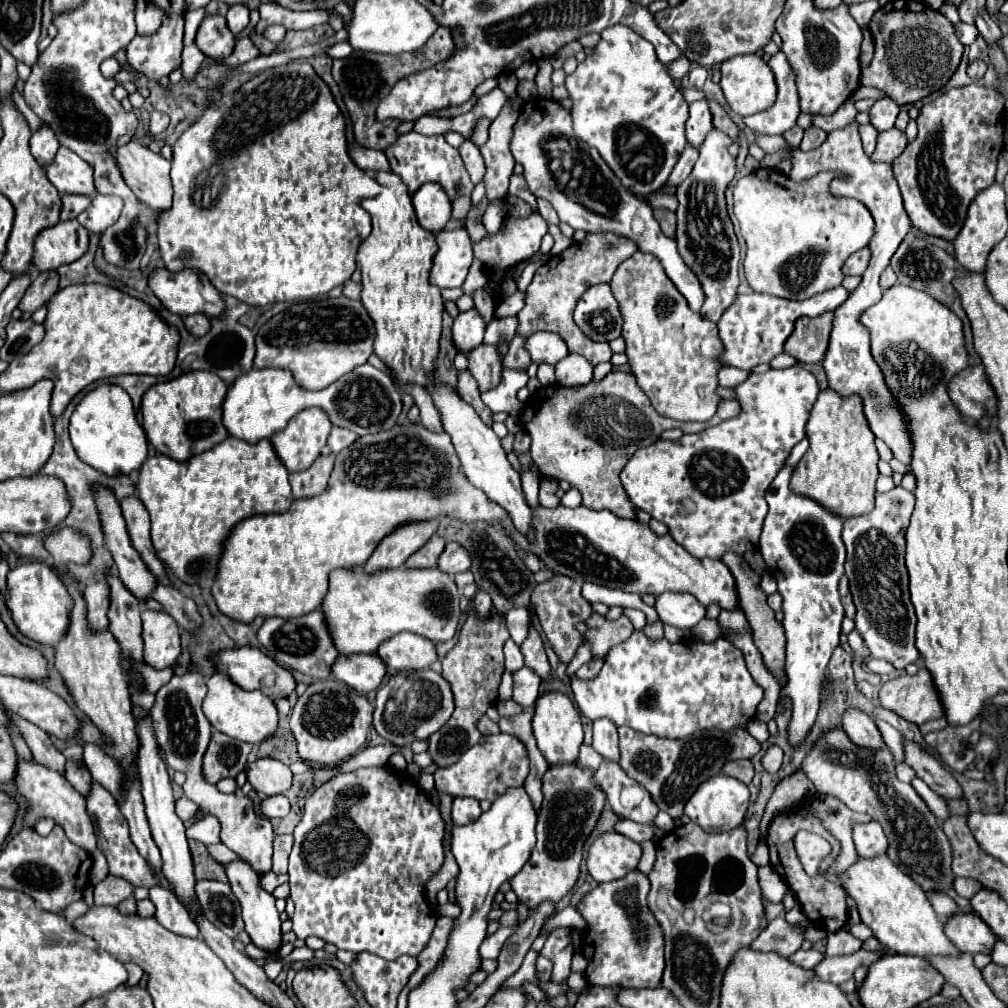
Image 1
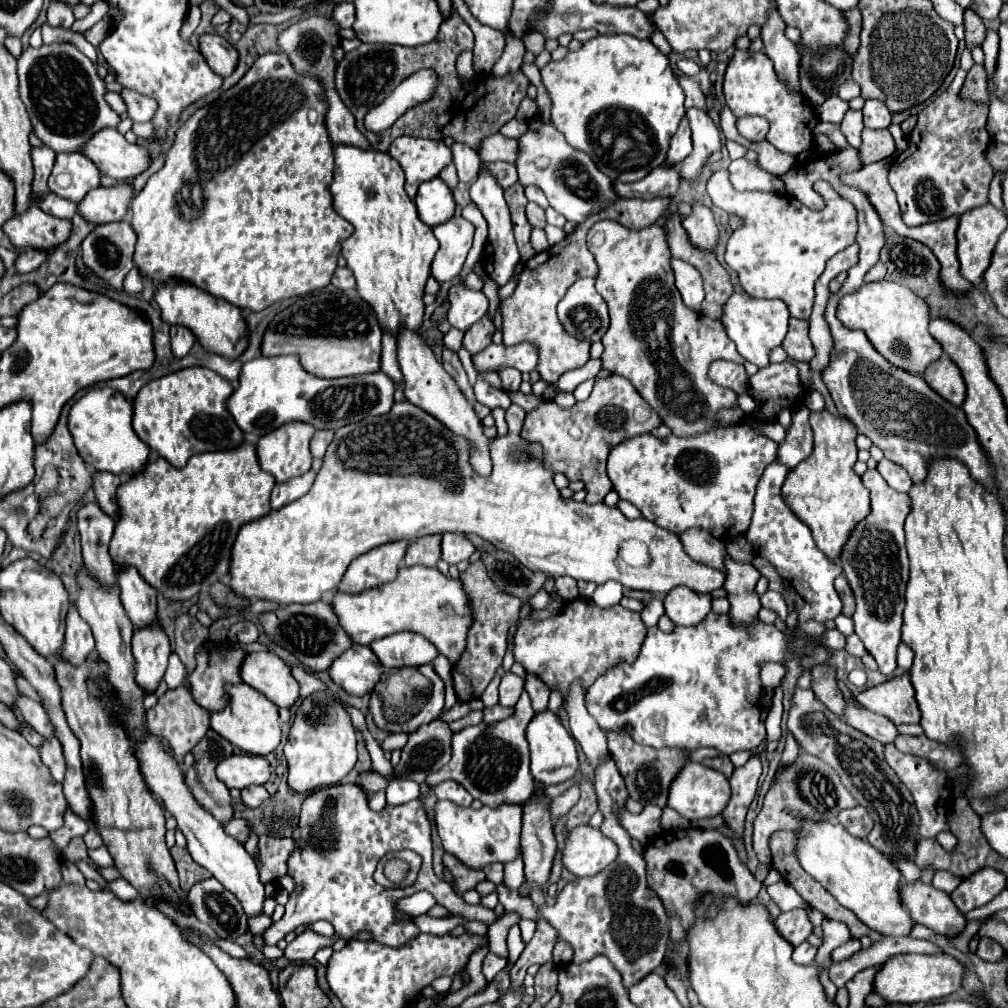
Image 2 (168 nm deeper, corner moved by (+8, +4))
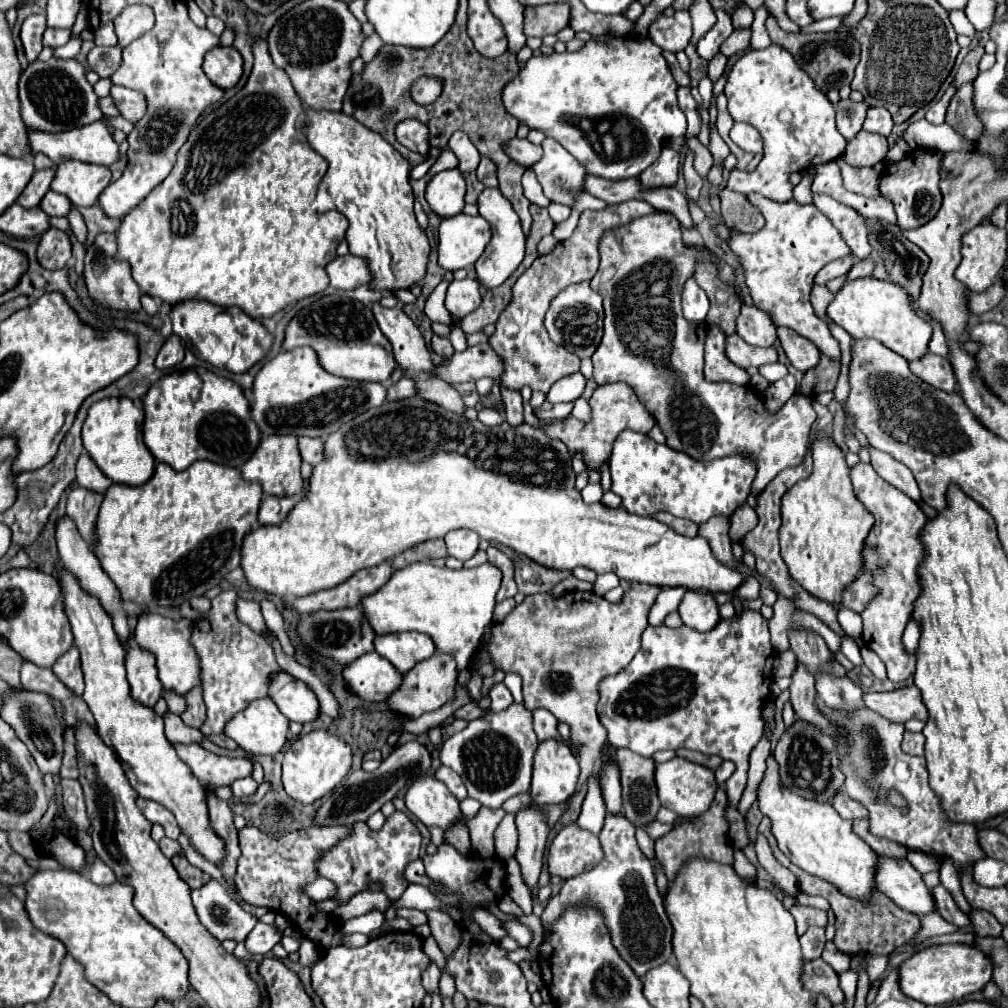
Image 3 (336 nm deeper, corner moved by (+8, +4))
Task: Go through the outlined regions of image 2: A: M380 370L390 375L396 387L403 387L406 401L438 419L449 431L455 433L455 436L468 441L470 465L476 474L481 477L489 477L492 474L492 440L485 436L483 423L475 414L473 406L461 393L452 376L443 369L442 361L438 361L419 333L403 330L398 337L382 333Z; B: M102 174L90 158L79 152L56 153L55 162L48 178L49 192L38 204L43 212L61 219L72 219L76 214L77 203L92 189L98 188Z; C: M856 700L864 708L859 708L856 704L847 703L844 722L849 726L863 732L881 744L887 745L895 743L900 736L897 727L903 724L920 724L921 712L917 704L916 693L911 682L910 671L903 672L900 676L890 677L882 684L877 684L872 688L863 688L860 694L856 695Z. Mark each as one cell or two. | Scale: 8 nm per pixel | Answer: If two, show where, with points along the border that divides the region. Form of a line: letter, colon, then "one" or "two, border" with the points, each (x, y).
A: two, border (396, 337), (396, 359), (403, 379), (402, 386)
B: two, border (49, 191), (66, 199), (71, 199), (76, 203)
C: two, border (863, 708), (887, 717), (898, 726)

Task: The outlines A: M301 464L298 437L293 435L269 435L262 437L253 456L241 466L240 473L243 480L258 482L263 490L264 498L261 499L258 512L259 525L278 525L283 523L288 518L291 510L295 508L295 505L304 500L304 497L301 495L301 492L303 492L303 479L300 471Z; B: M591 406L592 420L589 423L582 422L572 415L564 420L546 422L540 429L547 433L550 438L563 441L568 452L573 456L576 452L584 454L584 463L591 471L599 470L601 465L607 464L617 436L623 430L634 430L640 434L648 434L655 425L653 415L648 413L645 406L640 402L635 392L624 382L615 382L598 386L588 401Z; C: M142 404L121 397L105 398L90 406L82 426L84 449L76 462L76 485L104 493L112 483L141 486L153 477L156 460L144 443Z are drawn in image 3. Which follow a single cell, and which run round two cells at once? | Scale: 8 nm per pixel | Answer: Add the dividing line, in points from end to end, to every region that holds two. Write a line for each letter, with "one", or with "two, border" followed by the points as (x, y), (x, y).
A: two, border (300, 494), (295, 493), (288, 496), (264, 495)
B: one
C: two, border (85, 449), (97, 467), (112, 482)

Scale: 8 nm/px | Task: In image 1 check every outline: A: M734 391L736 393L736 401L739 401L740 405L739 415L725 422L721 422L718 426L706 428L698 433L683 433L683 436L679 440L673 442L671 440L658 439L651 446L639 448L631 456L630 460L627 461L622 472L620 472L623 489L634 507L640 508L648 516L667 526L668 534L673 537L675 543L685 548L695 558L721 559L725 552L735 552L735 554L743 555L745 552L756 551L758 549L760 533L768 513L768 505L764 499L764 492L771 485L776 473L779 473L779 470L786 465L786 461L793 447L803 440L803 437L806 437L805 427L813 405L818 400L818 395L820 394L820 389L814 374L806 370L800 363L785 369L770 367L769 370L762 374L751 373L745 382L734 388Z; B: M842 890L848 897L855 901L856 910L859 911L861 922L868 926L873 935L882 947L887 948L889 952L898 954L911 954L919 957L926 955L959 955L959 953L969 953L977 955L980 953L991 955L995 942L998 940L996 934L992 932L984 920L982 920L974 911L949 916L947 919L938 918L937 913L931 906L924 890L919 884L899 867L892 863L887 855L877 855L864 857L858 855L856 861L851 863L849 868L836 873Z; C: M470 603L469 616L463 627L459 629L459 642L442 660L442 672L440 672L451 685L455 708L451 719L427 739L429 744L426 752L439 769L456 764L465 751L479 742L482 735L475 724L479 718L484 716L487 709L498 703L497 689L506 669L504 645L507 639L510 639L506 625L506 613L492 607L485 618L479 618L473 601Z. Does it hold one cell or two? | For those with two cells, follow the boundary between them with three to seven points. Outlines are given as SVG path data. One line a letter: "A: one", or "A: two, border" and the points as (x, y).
A: one
B: two, border (943, 920), (942, 926), (946, 937), (960, 952)
C: one

